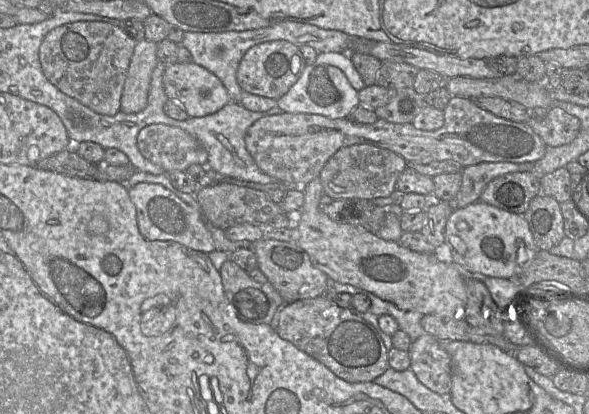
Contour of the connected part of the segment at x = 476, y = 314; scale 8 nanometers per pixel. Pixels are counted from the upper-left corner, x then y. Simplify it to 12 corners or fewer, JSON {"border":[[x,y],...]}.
{"border":[[466,278],[465,320],[504,335],[502,311],[479,279]]}

